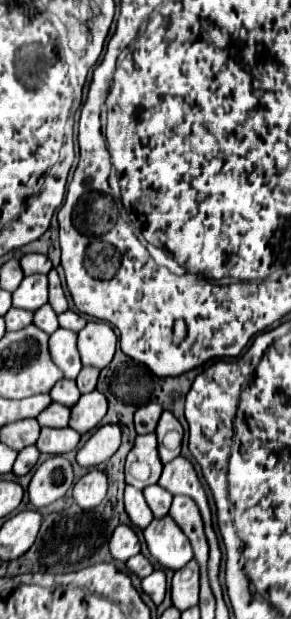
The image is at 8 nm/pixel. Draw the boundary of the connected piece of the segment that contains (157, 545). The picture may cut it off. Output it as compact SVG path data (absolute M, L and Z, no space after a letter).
M170 516L154 518L144 528L144 540L150 554L166 568L180 570L180 566L192 560L192 548L184 532L174 524Z

